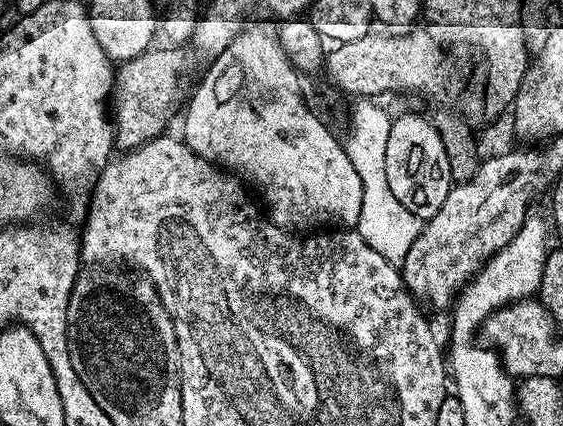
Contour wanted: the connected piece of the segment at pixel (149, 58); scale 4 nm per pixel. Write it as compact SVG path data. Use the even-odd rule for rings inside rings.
M150 49L135 57L131 61L120 64L116 68L113 80L113 94L111 96L111 122L113 124L113 138L116 146L122 152L135 151L152 139L158 139L166 134L169 122L177 111L177 102L181 99L181 78L185 75L184 50L156 51Z

